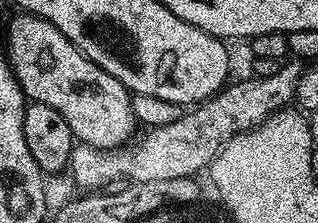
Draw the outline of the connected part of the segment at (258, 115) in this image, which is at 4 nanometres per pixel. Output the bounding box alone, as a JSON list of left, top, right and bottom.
[66,60,301,192]

